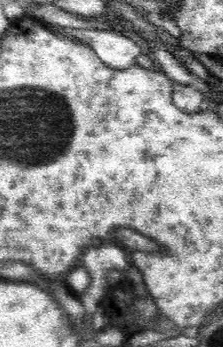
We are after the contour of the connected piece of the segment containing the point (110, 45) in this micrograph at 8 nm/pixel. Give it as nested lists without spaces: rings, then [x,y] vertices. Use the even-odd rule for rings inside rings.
[[[52,27],[54,31],[90,45],[98,58],[116,70],[130,68],[142,54],[142,48],[120,31]]]

